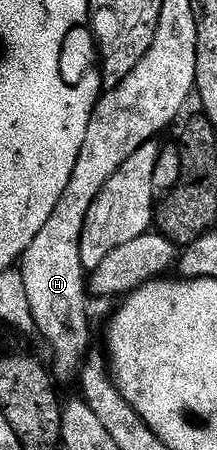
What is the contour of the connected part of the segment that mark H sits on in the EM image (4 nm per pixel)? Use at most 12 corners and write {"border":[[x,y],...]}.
{"border":[[195,28],[97,101],[70,184],[24,253],[59,385],[88,358],[88,213],[196,89]]}

